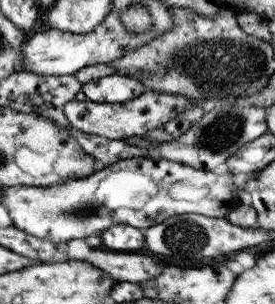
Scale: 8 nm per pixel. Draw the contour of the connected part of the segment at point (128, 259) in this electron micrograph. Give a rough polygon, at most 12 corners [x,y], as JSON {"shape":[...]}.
{"shape":[[93,248],[82,261],[116,281],[161,275],[150,257]]}

